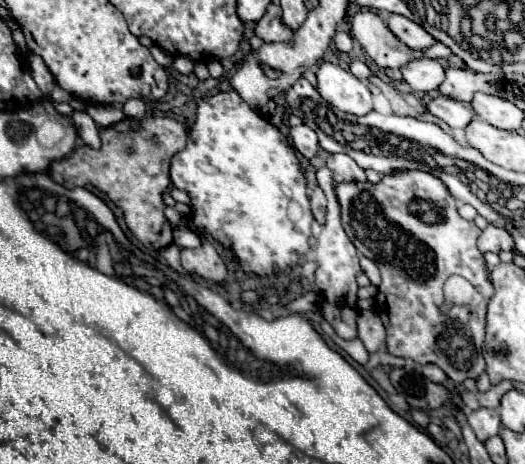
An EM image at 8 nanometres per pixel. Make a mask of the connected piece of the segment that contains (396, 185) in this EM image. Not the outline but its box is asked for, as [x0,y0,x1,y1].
[335,170,493,386]

